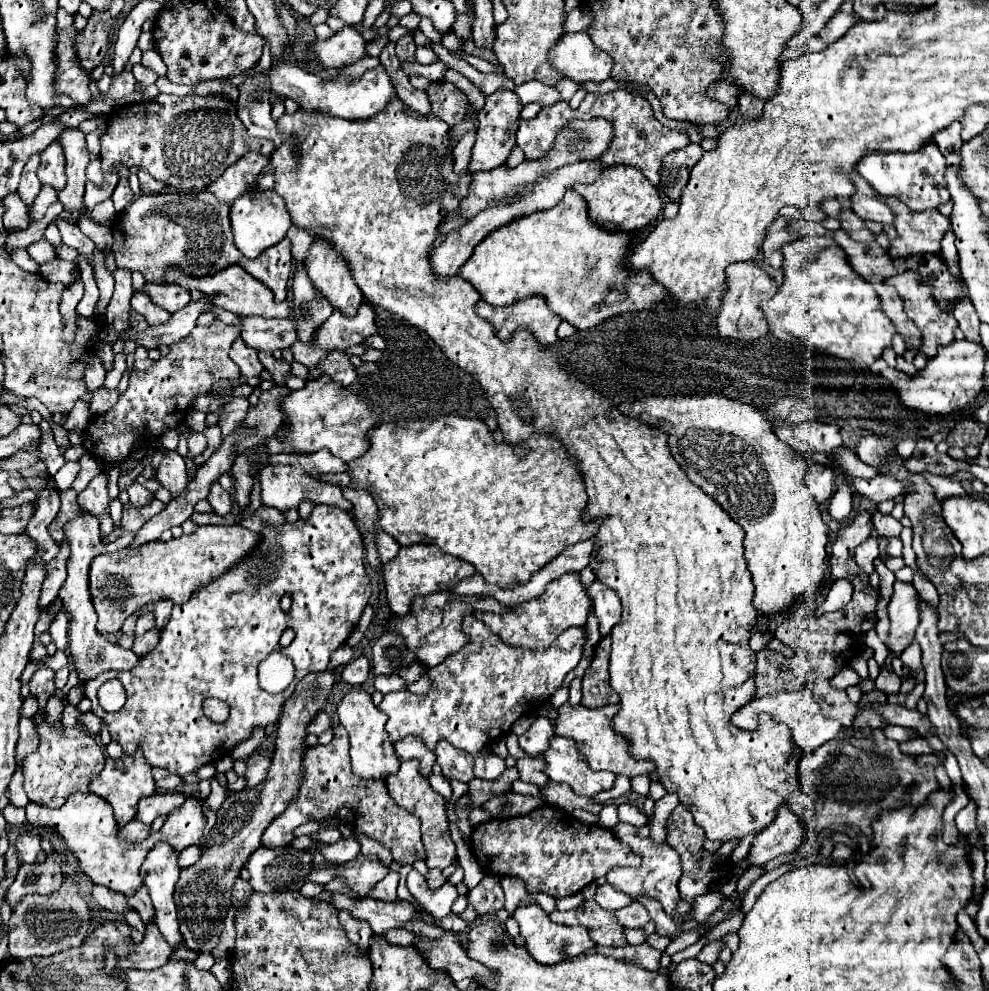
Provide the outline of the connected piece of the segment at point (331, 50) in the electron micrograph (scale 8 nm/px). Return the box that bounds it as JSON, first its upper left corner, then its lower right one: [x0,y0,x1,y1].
[316,26,368,68]

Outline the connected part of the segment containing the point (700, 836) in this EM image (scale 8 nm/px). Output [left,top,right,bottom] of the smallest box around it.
[666,804,734,902]

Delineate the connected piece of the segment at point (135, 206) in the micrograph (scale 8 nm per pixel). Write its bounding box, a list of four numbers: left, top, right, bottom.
[112,190,242,284]

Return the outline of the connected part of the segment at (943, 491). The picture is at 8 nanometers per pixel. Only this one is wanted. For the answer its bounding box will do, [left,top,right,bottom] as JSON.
[926,474,967,500]

